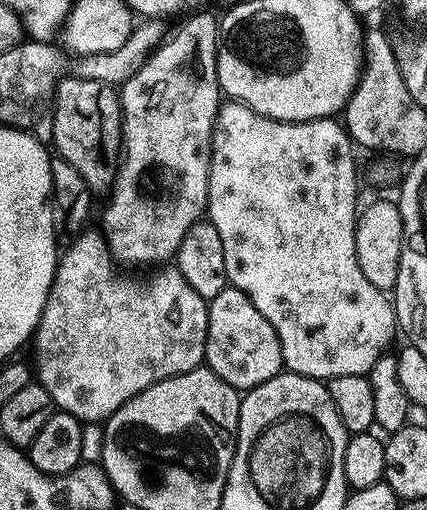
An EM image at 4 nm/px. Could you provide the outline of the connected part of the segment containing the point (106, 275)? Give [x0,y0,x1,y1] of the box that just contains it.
[31,229,209,425]

